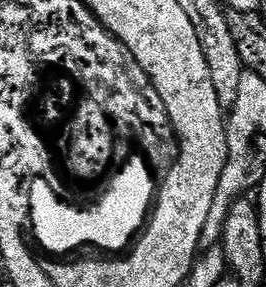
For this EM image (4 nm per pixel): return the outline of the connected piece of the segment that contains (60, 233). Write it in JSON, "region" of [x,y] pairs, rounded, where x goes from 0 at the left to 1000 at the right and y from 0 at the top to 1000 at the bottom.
{"region":[[[523,557],[477,571],[477,599],[410,645],[417,672],[376,693],[346,725],[263,721],[207,728],[154,721],[132,732],[132,780],[147,780],[147,836],[192,864],[192,878],[237,878],[237,892],[312,892],[312,878],[462,878],[523,833],[586,700],[568,669],[568,627],[553,627],[553,585]]]}

